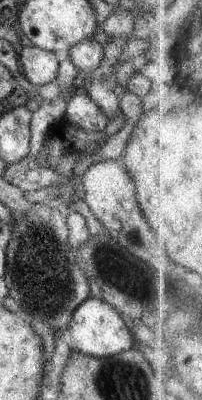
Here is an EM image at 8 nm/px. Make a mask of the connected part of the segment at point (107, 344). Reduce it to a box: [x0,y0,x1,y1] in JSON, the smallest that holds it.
[68,295,137,358]

